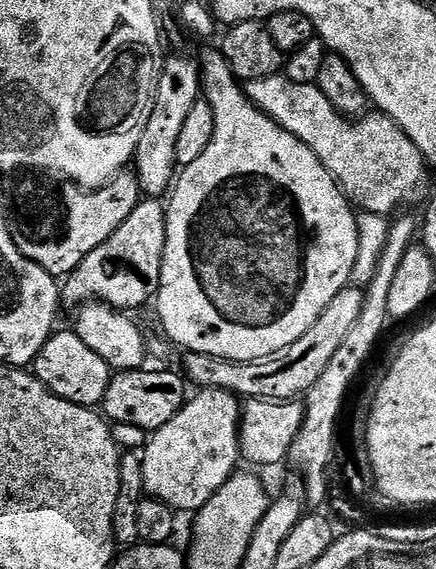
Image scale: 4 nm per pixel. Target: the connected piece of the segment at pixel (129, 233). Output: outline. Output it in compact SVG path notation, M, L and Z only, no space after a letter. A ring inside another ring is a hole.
M145 198L141 203L131 210L131 218L99 246L99 250L91 250L83 262L70 274L63 284L63 300L67 305L80 306L90 302L100 302L109 304L118 310L133 310L129 308L141 308L145 303L150 303L151 298L156 297L157 287L161 281L161 271L163 270L163 250L165 249L165 239L167 238L167 222L165 221L166 205L157 198Z

